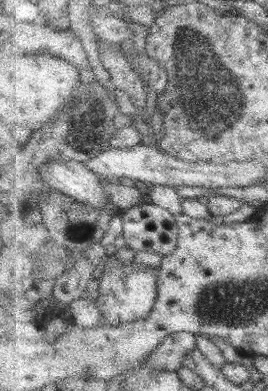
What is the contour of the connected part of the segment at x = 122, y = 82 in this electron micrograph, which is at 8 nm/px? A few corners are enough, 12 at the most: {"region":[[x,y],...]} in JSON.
{"region":[[101,44],[99,59],[112,86],[135,108],[147,104],[143,78],[121,52]]}

